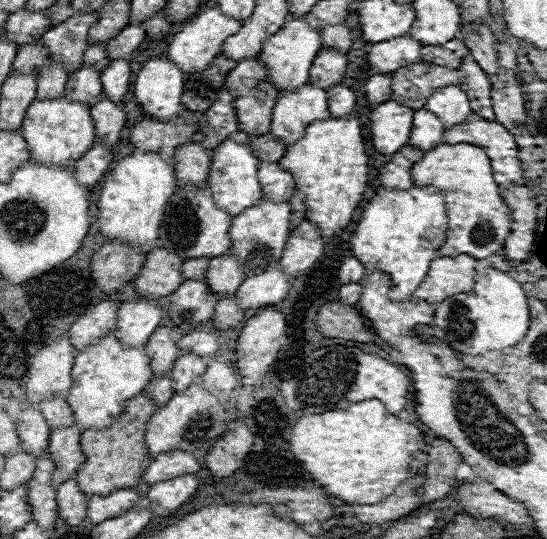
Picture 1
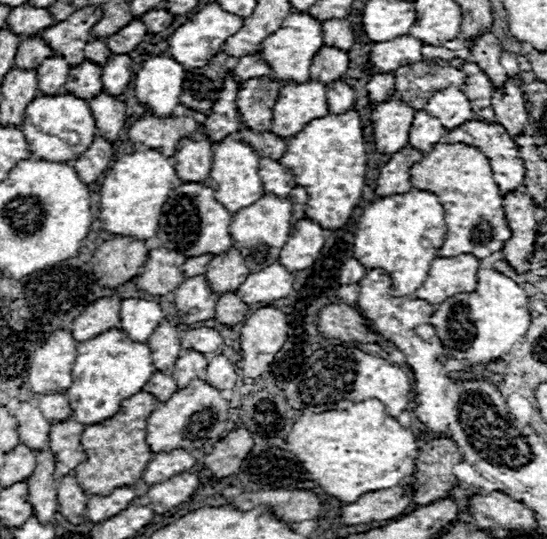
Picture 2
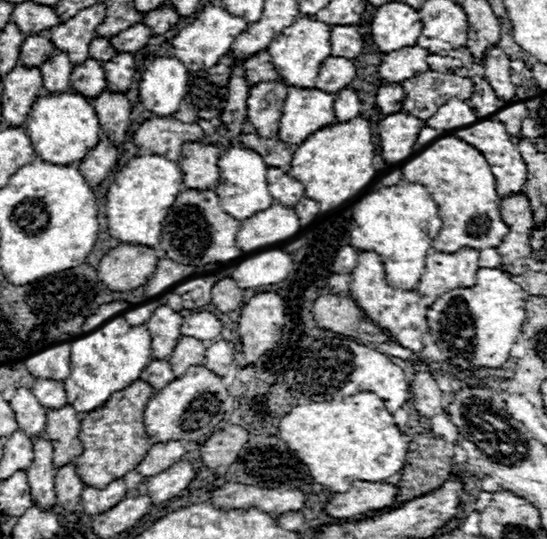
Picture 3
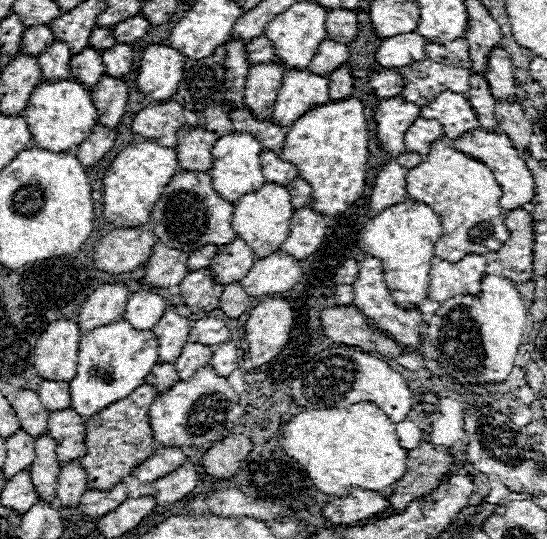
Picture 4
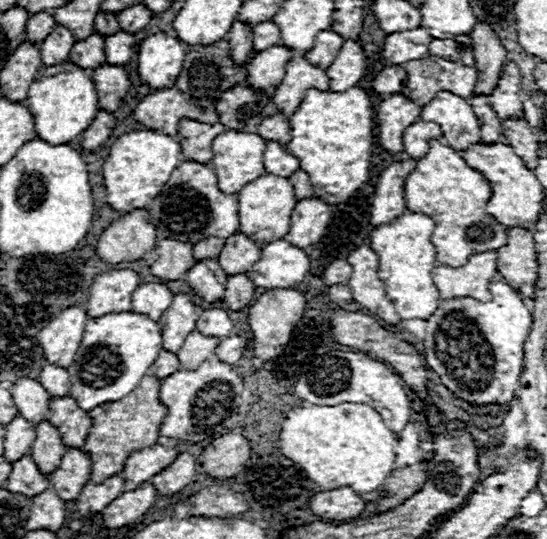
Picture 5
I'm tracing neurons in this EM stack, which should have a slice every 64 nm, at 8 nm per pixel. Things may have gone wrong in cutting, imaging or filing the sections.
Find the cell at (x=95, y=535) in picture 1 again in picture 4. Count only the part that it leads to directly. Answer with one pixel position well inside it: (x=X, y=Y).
(x=123, y=519)

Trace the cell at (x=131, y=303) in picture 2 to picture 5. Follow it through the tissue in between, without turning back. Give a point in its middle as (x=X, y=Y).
(x=152, y=299)

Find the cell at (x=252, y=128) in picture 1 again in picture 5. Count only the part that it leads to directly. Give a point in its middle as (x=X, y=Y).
(x=265, y=74)

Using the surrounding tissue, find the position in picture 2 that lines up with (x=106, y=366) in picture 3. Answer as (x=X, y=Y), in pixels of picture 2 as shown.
(x=110, y=375)

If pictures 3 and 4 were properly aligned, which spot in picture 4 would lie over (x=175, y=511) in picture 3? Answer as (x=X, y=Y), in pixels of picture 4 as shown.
(x=178, y=517)

